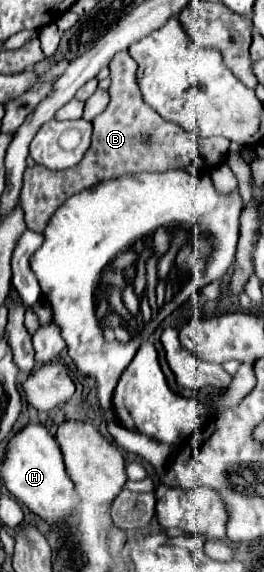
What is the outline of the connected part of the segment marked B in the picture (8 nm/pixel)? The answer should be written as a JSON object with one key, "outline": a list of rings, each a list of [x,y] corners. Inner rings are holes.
{"outline":[[[118,52],[118,56],[114,56],[114,60],[110,60],[108,64],[110,68],[110,102],[106,106],[106,110],[102,114],[98,114],[94,120],[92,120],[92,144],[90,148],[86,150],[86,156],[82,158],[82,162],[74,168],[66,168],[66,170],[50,170],[46,166],[32,166],[32,168],[26,168],[24,172],[24,188],[22,188],[22,210],[24,210],[24,222],[30,230],[34,232],[42,232],[44,226],[48,224],[50,216],[64,204],[64,200],[68,200],[72,194],[78,194],[80,190],[84,188],[90,188],[102,180],[110,180],[110,178],[118,178],[118,176],[124,176],[124,174],[138,174],[138,172],[164,172],[164,170],[170,170],[170,168],[184,168],[188,172],[192,172],[194,176],[202,176],[206,174],[206,168],[204,166],[204,158],[200,156],[198,152],[198,140],[194,134],[186,132],[184,128],[176,126],[174,122],[166,122],[162,120],[162,116],[158,116],[158,112],[154,112],[154,108],[150,108],[144,100],[142,100],[142,92],[138,88],[138,82],[136,82],[136,70],[138,70],[138,64],[134,64],[134,58],[130,56],[130,52]],[[138,136],[140,138],[150,138],[152,144],[144,144],[144,142],[138,142]]]}

